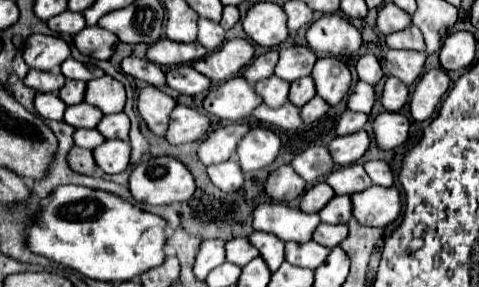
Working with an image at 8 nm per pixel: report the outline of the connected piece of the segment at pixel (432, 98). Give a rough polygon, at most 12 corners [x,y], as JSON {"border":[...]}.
{"border":[[428,70],[418,82],[410,114],[428,120],[450,78],[444,70]]}

